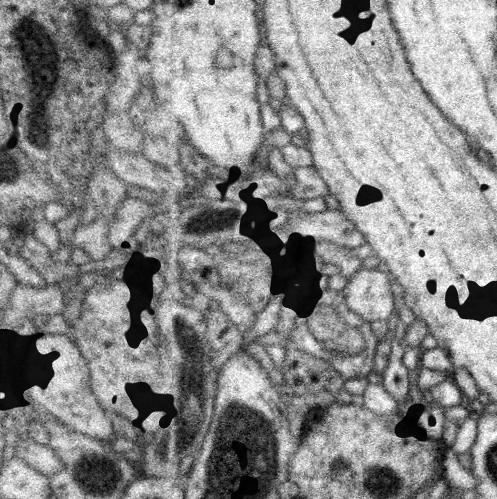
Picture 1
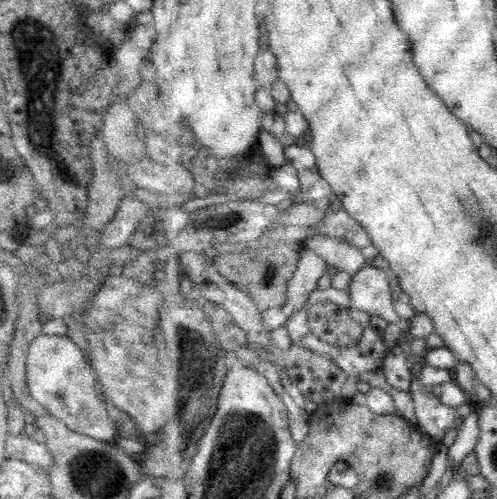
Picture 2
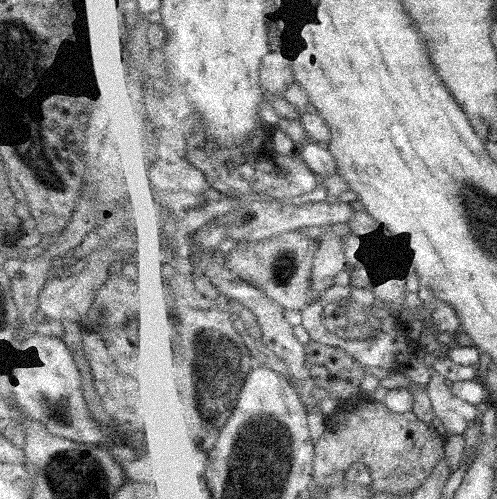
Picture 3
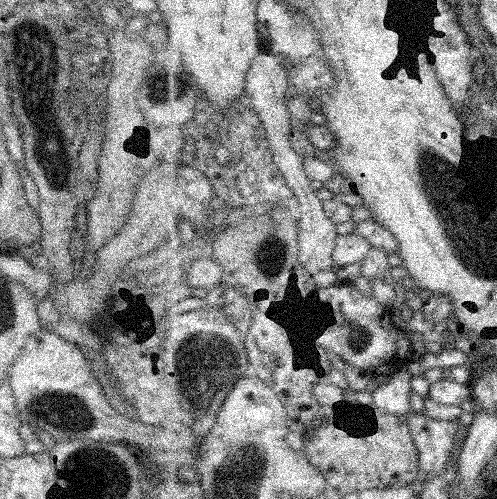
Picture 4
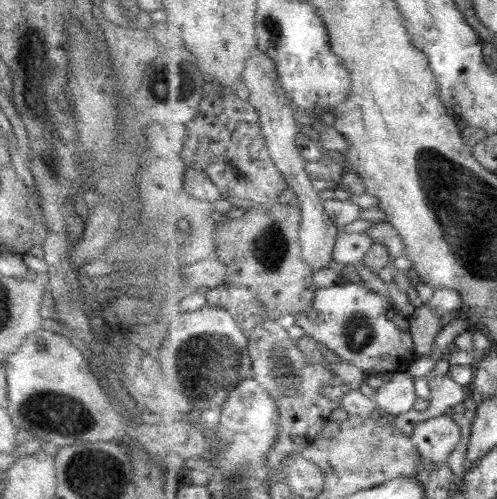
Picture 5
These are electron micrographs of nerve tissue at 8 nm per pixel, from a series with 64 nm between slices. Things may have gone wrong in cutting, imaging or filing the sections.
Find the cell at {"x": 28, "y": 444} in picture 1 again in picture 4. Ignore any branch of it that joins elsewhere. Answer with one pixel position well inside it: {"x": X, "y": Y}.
{"x": 0, "y": 434}

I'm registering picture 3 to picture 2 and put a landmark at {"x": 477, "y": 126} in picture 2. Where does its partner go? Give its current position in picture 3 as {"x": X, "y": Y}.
{"x": 483, "y": 125}

